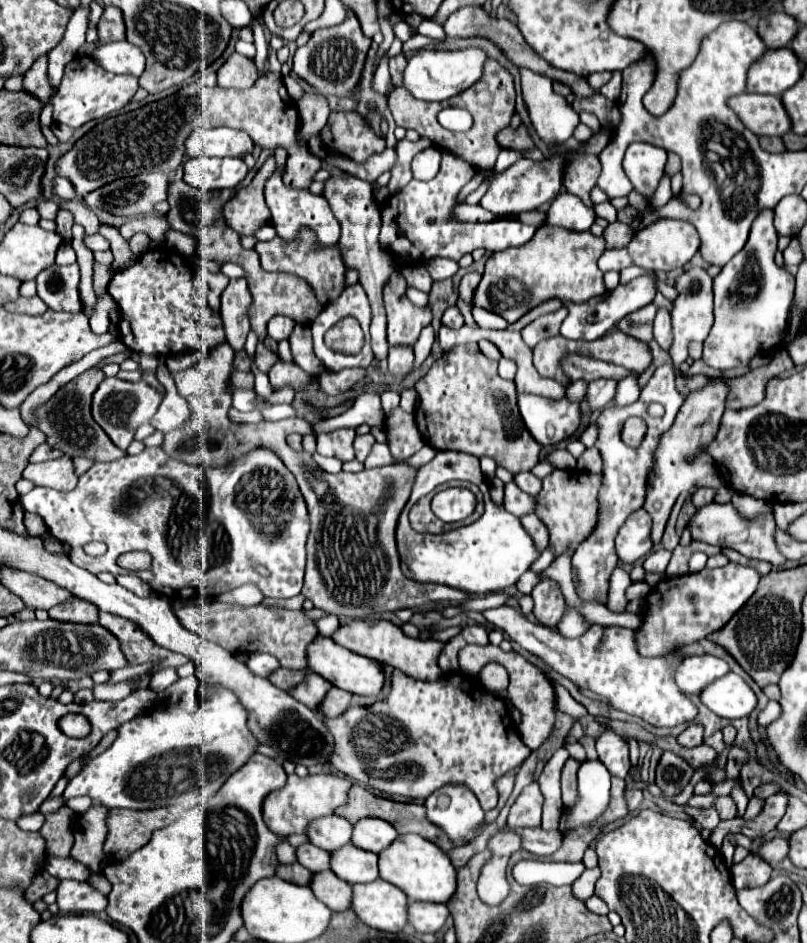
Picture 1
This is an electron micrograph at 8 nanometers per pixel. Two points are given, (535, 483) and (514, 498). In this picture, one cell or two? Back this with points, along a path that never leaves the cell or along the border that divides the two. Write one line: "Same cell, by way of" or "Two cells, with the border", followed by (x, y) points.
Two cells, with the border (514, 481), (523, 492), (526, 492), (529, 496), (536, 497)

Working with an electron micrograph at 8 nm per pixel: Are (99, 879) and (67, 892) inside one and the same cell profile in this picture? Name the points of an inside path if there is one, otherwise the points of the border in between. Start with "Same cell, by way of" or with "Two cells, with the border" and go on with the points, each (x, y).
Two cells, with the border (87, 881), (91, 886), (93, 886), (93, 888), (95, 888), (95, 890), (98, 890), (99, 892), (101, 892), (101, 894), (108, 896)

